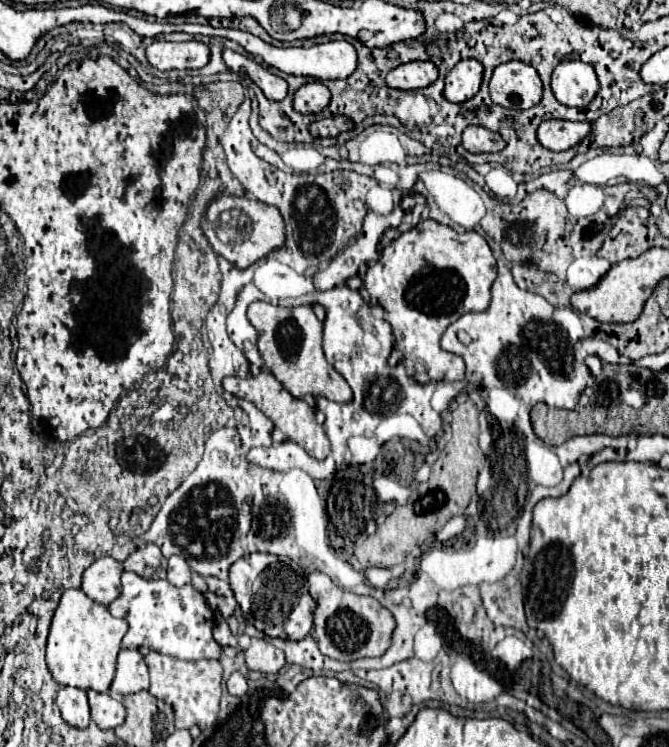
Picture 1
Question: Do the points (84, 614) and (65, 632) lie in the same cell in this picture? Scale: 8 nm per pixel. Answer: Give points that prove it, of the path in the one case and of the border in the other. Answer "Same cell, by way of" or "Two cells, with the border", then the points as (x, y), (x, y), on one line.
Same cell, by way of (74, 623)

